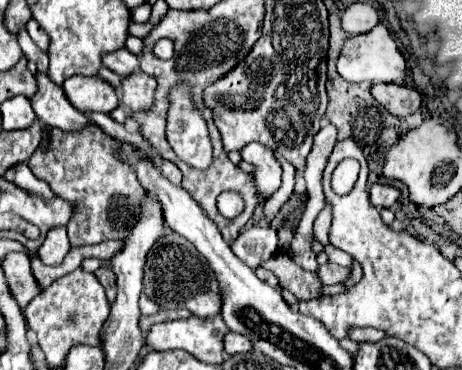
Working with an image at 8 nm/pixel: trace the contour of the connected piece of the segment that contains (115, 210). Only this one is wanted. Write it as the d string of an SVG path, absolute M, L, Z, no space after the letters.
M88 126L80 132L62 132L52 128L50 146L46 150L38 148L28 162L34 176L46 180L58 196L72 202L74 206L72 218L66 226L70 246L120 240L130 232L134 224L138 202L142 198L142 186L136 180L132 168L128 168L128 164L116 156L116 148L120 148L120 142L102 132L98 126Z

